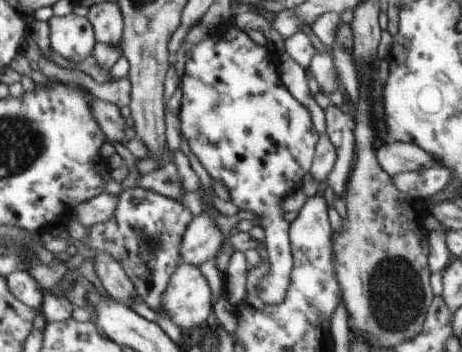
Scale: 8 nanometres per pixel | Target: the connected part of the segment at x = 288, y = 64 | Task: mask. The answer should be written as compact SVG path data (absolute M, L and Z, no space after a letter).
M285 52L281 56L281 63L279 63L277 69L279 69L279 77L281 77L283 85L287 87L287 91L289 91L299 103L302 103L309 109L309 113L311 113L311 117L313 117L313 125L315 125L317 132L322 135L326 133L329 125L326 121L325 112L319 107L319 104L309 91L305 68L299 65L297 61L291 59Z

